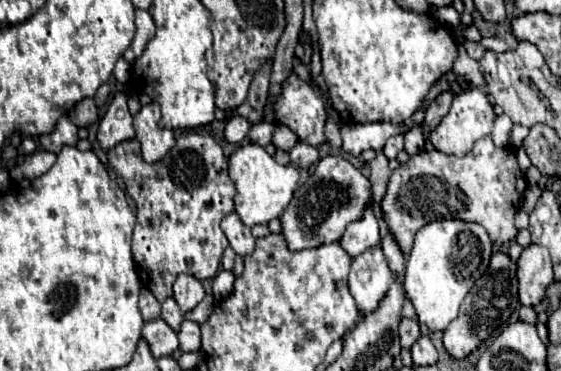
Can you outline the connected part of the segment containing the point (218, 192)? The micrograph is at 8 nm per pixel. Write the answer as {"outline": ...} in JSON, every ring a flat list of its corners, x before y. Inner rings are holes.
{"outline":[[185,131,177,137,175,147,157,163,145,163,139,153,139,141,123,141,109,151,109,165,115,169,117,177,123,179,127,195,137,205,137,225,133,233,133,259,137,275,145,289,149,289,157,301,171,297,171,285,177,275,193,275,199,281,213,279,221,265,221,255,227,249,227,237,223,235,219,223,225,215,233,211,235,185,227,175,227,159,223,149,211,135,201,135,197,131]]}

